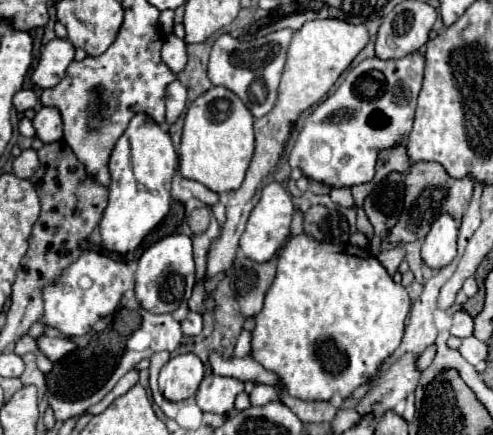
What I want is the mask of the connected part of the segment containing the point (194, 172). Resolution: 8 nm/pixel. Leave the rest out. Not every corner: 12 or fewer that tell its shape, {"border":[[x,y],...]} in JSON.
{"border":[[225,86],[189,106],[181,174],[237,190],[255,150],[253,114]]}

